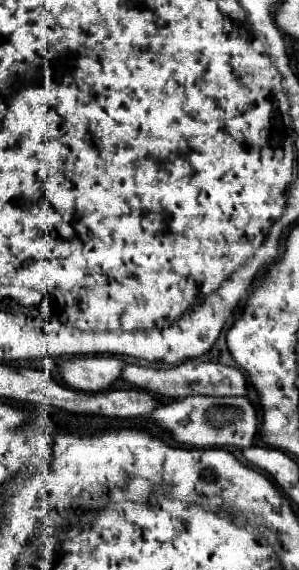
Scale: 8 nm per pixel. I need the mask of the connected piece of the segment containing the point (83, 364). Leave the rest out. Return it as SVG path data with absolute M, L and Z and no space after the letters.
M45 357L41 360L45 371L52 371L54 367L61 369L61 375L65 383L79 391L105 391L113 383L121 379L121 367L125 367L125 361L117 357L75 357L58 366L54 359Z

